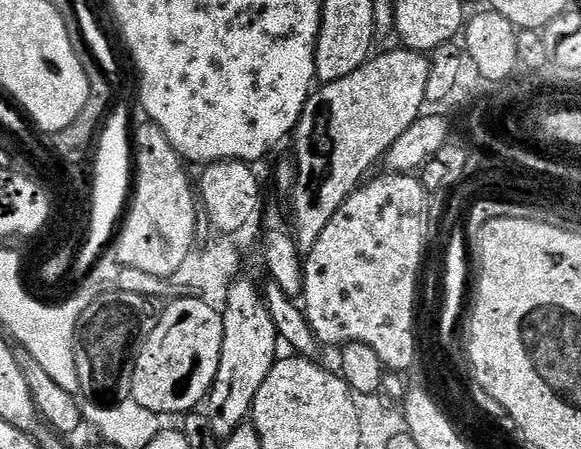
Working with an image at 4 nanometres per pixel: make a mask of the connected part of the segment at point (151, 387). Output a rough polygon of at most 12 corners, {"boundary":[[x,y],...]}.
{"boundary":[[197,298],[159,311],[130,398],[161,416],[207,399],[224,315]]}

